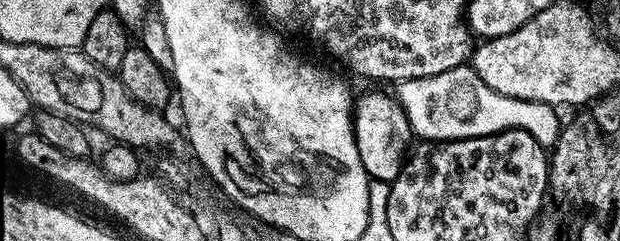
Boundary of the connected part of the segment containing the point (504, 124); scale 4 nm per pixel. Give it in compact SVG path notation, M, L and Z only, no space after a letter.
M468 64L450 68L450 72L438 72L438 76L407 78L395 87L394 94L409 118L413 135L420 140L453 142L459 138L501 134L503 130L525 130L540 146L551 148L562 129L557 107L502 96L502 92L494 92L494 88L487 86Z

